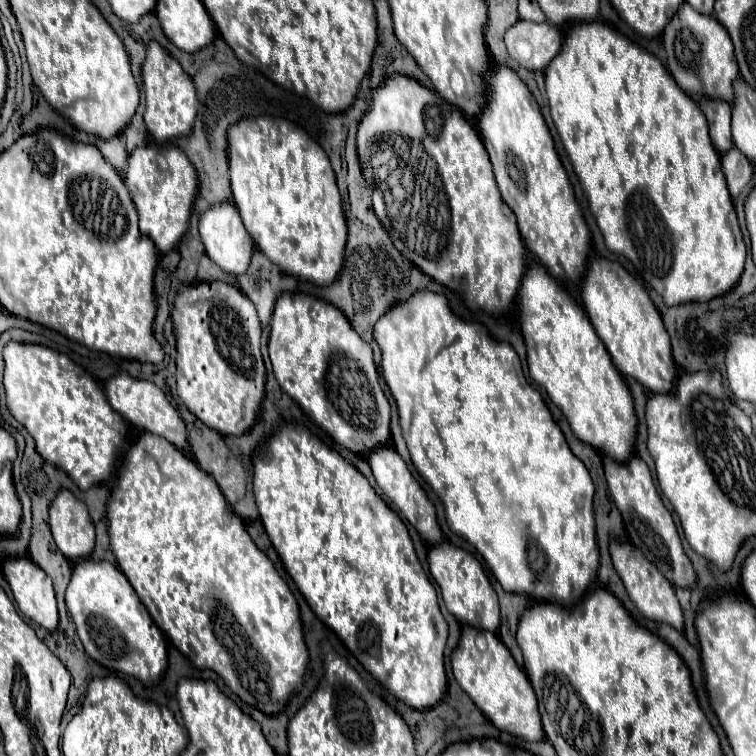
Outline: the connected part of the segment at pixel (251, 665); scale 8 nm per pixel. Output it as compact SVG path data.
M140 431L108 499L108 535L116 563L154 623L198 669L216 671L244 703L266 715L278 715L288 697L302 687L308 667L298 603L272 561L254 545L242 519L232 509L228 517L228 503L214 477L166 441L156 447L162 463L154 461L144 445L146 437L156 435Z

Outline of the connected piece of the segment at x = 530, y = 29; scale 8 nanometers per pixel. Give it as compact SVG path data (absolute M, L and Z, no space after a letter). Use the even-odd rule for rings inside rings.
M518 21L506 31L506 47L512 59L516 59L528 71L542 71L562 47L562 31L544 21L530 23Z

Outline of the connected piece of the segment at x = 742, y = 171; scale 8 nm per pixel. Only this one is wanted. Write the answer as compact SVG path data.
M732 147L728 153L722 155L722 171L728 183L730 195L736 199L742 187L752 179L752 163L738 147Z

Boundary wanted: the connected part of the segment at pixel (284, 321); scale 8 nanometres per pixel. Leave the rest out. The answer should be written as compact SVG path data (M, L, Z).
M282 293L276 301L270 321L268 353L274 367L274 375L280 387L312 417L338 445L354 453L370 453L374 447L384 445L390 437L390 405L378 383L378 371L372 361L372 351L366 341L350 327L348 319L334 305L304 295Z

